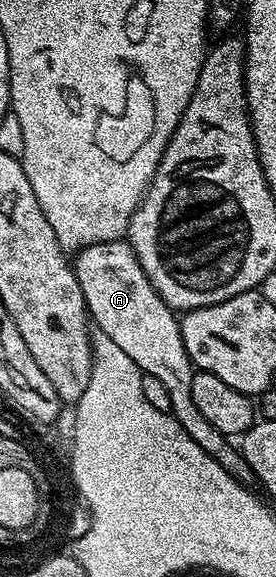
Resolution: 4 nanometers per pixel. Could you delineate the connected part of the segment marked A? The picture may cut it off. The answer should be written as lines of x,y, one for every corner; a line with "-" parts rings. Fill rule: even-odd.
114,239
110,243
88,245
73,256
72,266
76,273
76,281
80,281
80,289
84,293
86,309
93,326
101,334
107,335
123,353
128,353
128,357
132,357
132,361
136,361
136,365
143,375
157,377
164,384
170,402
169,412
174,416
174,420
186,430
188,437
192,437
192,441
196,441
196,445
200,445
200,449
204,449
204,453
212,456
233,479
238,480
239,483
249,484
252,472
250,466
244,461
241,450
235,444
233,447
230,444
233,442
227,436
222,435
220,429
216,429
216,425
212,425
212,421
207,421
204,413
200,413
200,409
196,409
196,401
192,401
192,377
196,368
188,357
188,349
184,349
184,337
179,316
162,300
160,293
156,293
156,289
148,281
148,277
136,257
136,253
130,248
129,242

